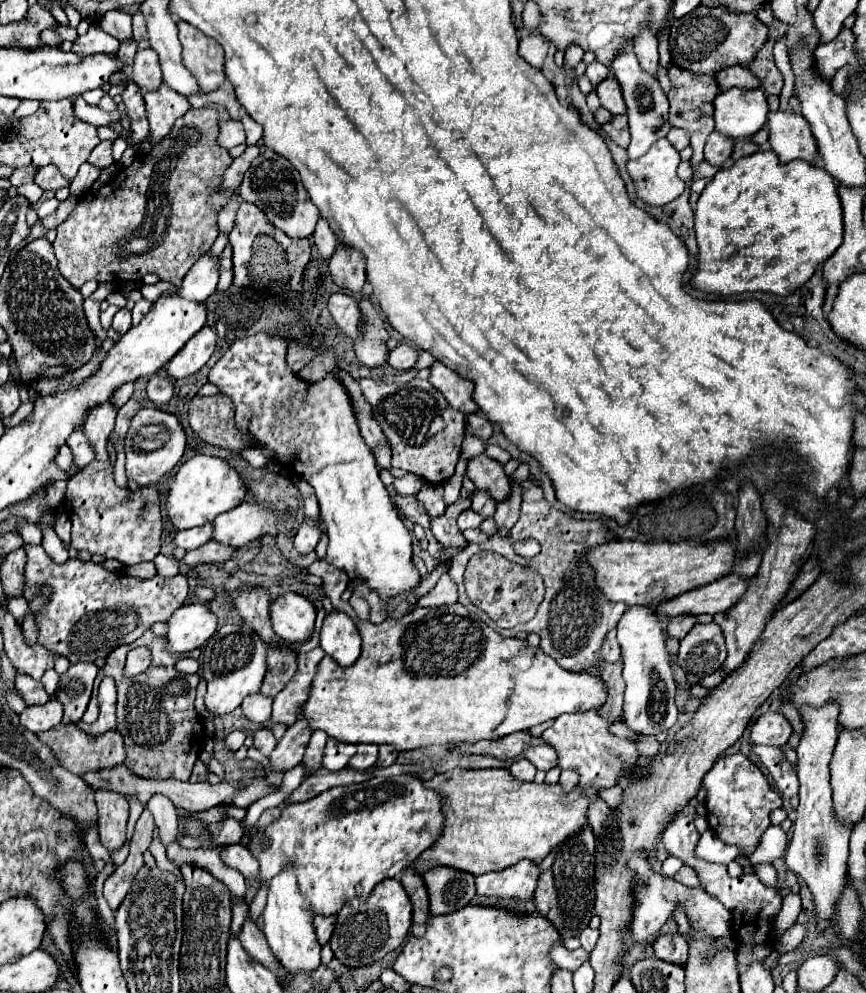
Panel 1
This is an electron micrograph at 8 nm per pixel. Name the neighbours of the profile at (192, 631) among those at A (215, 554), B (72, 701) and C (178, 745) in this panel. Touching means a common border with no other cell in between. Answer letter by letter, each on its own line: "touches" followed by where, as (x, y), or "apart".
A: apart
B: apart
C: touches (167, 650)

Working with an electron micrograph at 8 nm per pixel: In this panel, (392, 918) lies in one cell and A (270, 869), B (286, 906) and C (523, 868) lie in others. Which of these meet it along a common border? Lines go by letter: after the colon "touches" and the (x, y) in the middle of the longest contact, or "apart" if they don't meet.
A: touches (356, 897)
B: touches (315, 933)
C: apart

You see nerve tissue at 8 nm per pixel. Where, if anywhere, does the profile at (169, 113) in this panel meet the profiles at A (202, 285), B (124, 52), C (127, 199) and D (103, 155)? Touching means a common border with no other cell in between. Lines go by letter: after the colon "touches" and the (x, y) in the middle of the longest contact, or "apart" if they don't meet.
A: apart
B: apart
C: touches (172, 126)
D: apart

